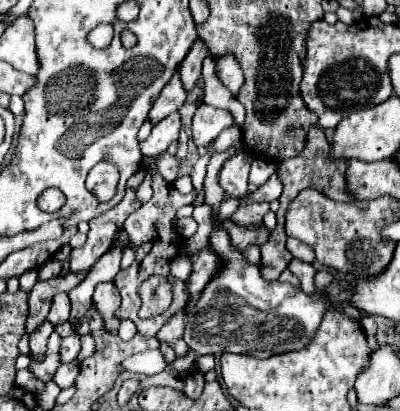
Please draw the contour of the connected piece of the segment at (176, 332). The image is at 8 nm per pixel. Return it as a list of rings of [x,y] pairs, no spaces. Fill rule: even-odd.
[[[184,313],[174,315],[172,319],[168,319],[168,323],[158,331],[158,339],[172,343],[172,347],[176,345],[178,339],[182,339],[182,331],[184,331]]]

